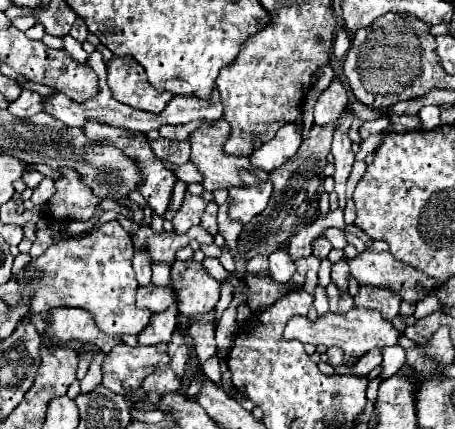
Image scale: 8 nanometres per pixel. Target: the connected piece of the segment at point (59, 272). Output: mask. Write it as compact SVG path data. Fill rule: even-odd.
M108 221L82 237L50 245L44 255L28 263L32 269L40 271L40 277L32 281L30 311L44 313L50 307L80 307L92 313L96 327L106 335L138 335L148 325L152 313L134 305L138 283L132 257L132 239L118 221Z

